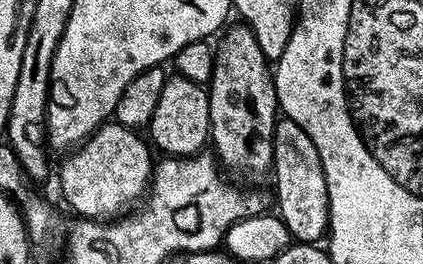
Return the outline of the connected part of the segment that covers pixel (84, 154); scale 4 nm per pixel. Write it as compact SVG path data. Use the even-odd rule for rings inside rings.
M105 123L79 148L65 156L69 157L60 165L60 189L64 192L65 203L76 212L76 215L84 219L112 219L121 211L135 206L145 196L152 179L154 156L152 157L153 150L149 142L140 136L137 130L127 129L125 125Z

